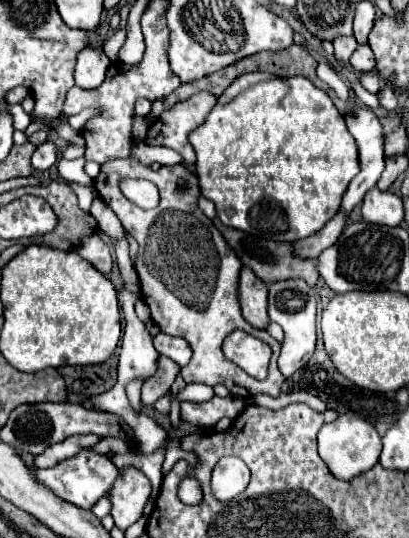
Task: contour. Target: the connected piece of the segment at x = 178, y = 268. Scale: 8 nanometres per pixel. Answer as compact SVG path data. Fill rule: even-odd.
M111 159L101 165L99 175L95 177L95 187L99 197L117 213L127 233L139 243L135 269L141 281L141 297L151 311L151 319L163 333L187 339L193 349L189 365L181 369L185 383L205 383L211 387L223 383L233 395L245 399L259 393L277 397L285 381L277 367L281 345L267 331L251 327L241 315L239 271L243 263L227 245L213 221L207 219L197 207L197 199L201 197L197 175L193 175L185 165L163 165L159 171L153 171L147 165L139 165L135 159ZM121 177L151 179L161 193L159 205L151 211L133 205L119 189ZM179 179L187 181L187 189L183 193L177 191ZM235 329L247 331L271 347L273 355L269 373L263 381L249 377L243 369L223 357L221 343Z

